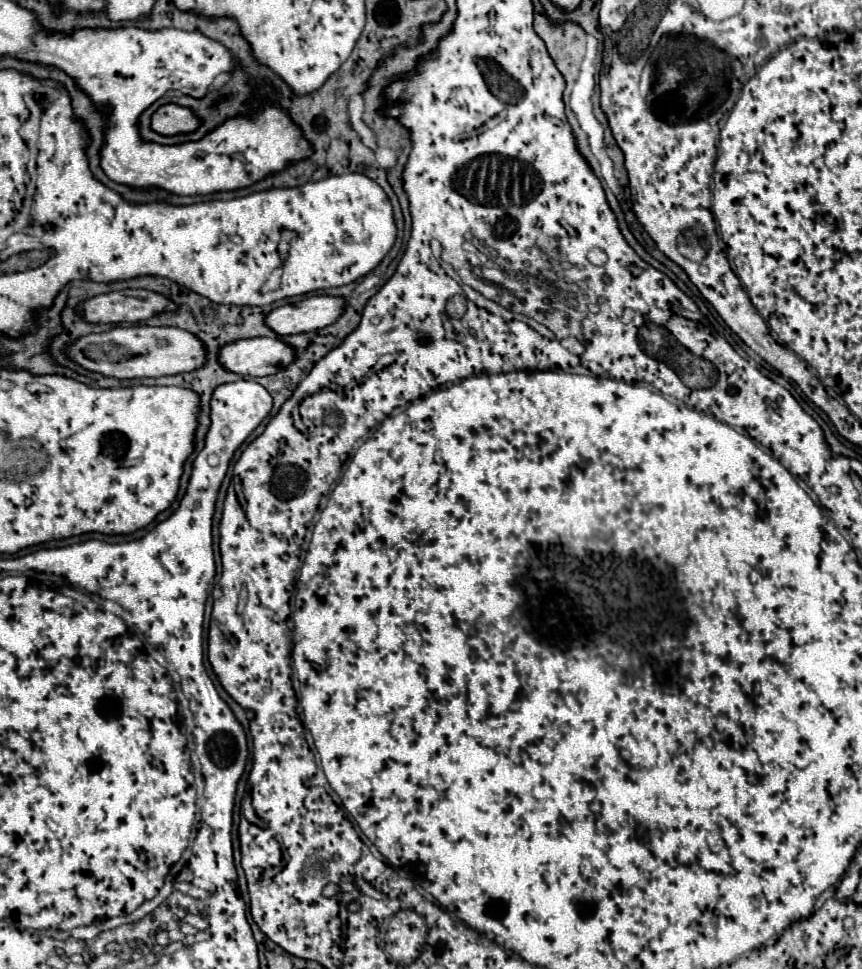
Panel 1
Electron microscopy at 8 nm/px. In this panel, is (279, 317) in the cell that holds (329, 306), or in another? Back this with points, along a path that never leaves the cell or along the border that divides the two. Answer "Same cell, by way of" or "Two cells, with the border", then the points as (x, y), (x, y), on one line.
Same cell, by way of (285, 320)

